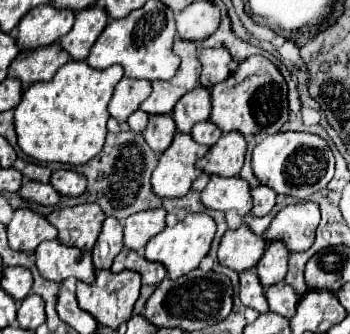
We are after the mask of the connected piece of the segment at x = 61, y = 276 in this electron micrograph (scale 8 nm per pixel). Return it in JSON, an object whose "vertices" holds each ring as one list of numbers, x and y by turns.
{"vertices":[[58,239,44,241,36,251,36,265,44,279,64,281,68,277,92,283,94,281,94,263,92,253,62,245]]}

